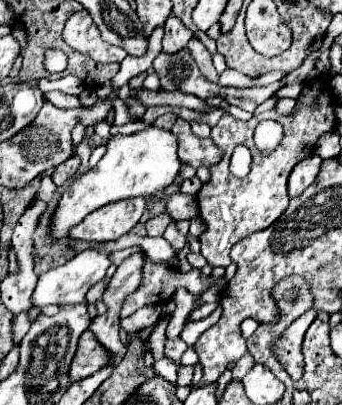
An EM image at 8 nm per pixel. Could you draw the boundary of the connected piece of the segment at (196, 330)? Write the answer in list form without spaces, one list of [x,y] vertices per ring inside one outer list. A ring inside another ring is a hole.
[[[220,306],[212,312],[208,317],[199,321],[188,321],[181,332],[181,338],[188,346],[193,346],[198,338],[204,333],[208,328],[216,324],[220,319],[222,313],[222,308]]]

